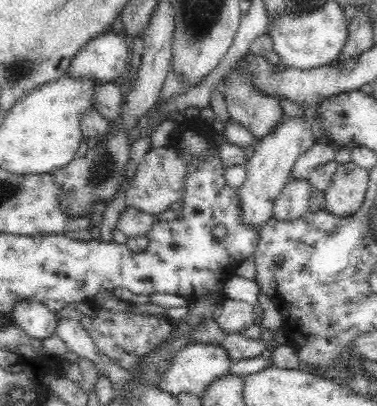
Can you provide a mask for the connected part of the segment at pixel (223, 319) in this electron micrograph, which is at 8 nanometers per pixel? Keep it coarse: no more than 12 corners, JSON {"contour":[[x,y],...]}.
{"contour":[[227,298],[215,320],[226,333],[256,323],[248,302]]}

